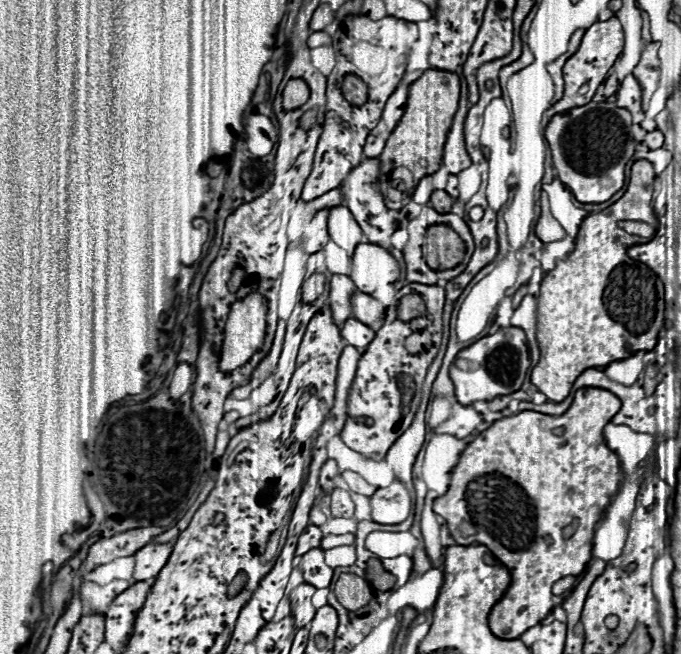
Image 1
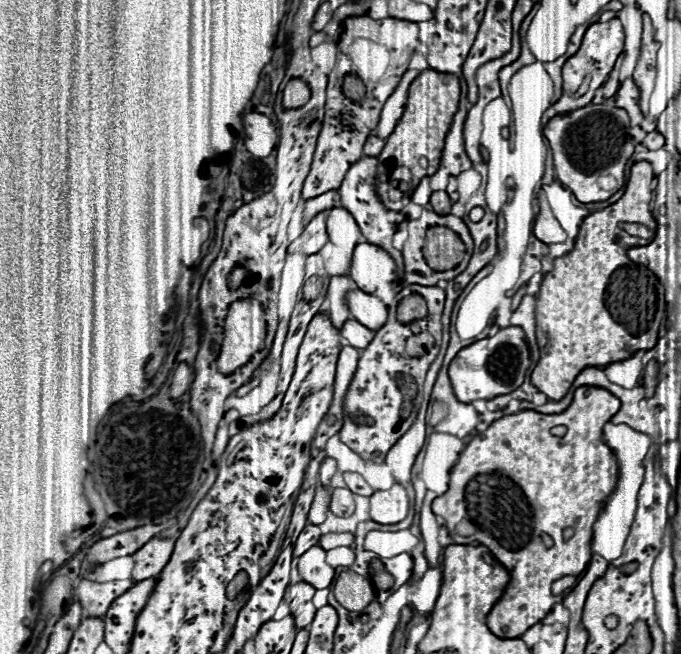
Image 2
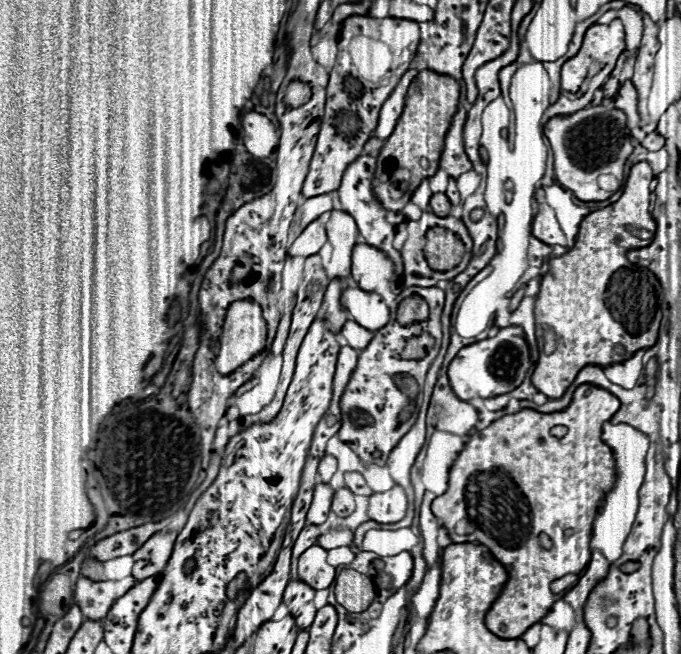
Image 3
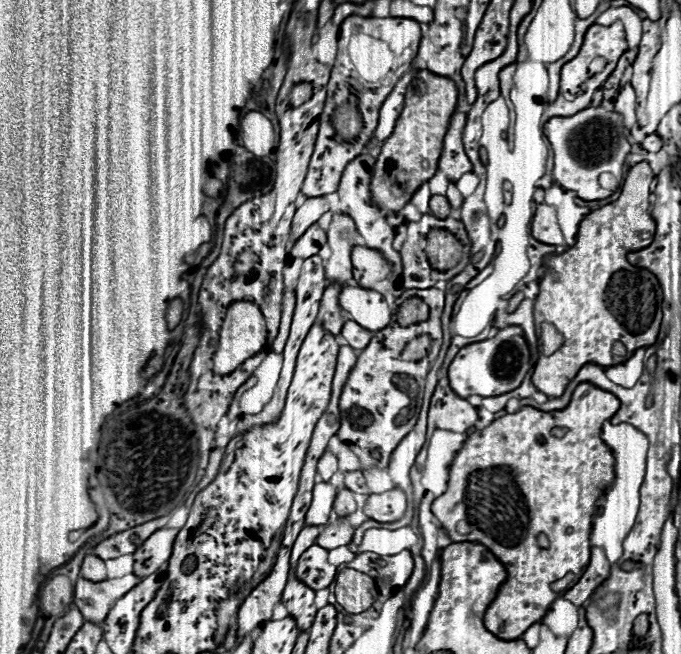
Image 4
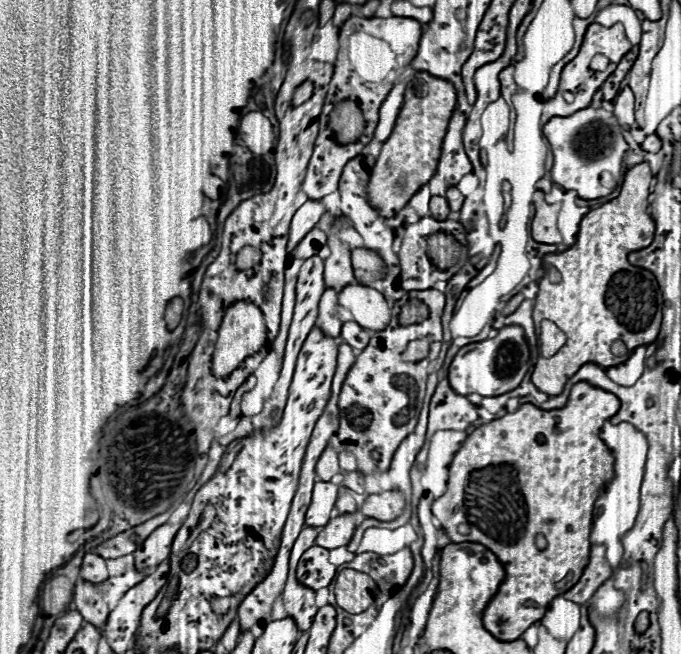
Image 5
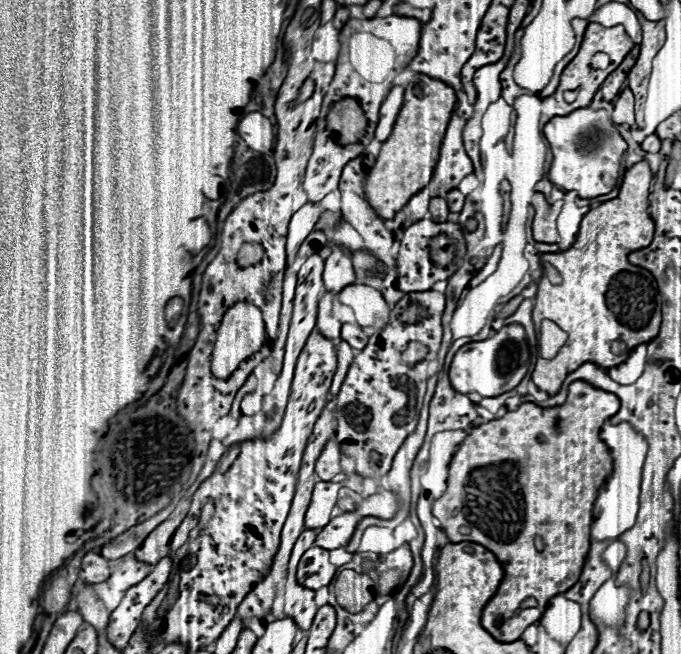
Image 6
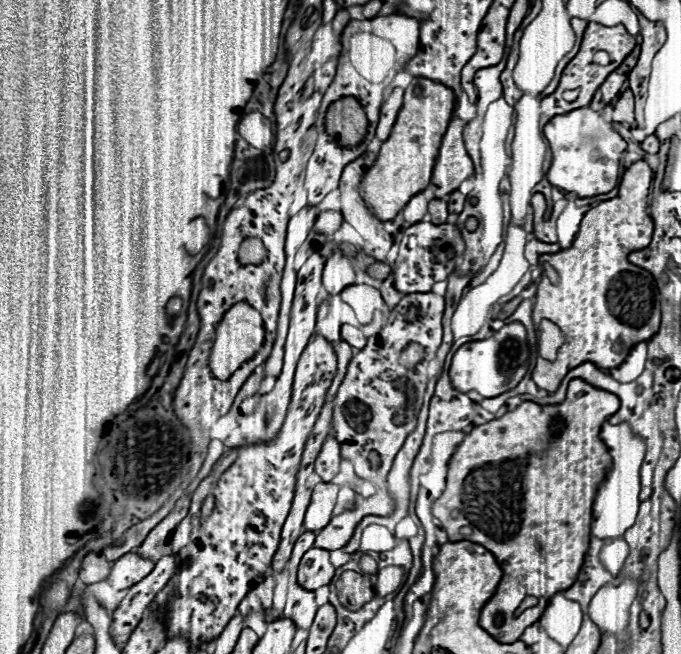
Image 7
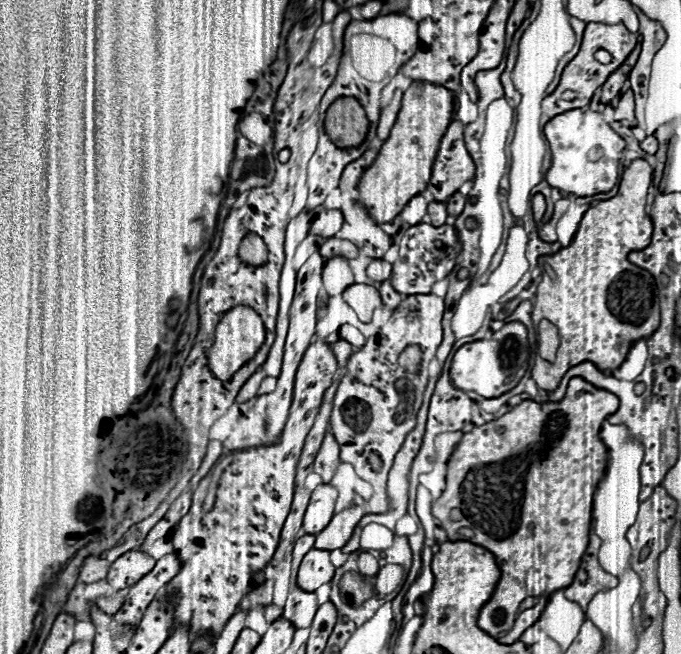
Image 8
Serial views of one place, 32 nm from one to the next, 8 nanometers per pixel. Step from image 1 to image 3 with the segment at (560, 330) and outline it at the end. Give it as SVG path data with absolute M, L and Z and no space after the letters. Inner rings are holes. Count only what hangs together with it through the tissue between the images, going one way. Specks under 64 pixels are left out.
M648 162L634 164L626 178L620 200L602 210L590 212L580 224L580 232L576 236L574 248L558 258L550 258L550 272L540 282L534 316L536 316L538 334L542 334L544 324L552 326L552 330L560 336L560 342L552 354L548 354L548 356L540 354L534 374L532 374L532 384L548 398L560 398L566 392L566 388L572 384L572 380L576 378L580 368L584 368L588 364L594 364L594 366L618 364L618 362L628 360L636 350L650 348L656 344L662 314L658 314L658 304L656 304L658 298L654 298L652 288L650 288L652 296L648 294L650 304L646 308L646 314L638 318L636 336L630 334L620 322L614 320L614 316L610 314L610 310L606 308L606 302L604 302L604 292L608 288L610 276L620 268L636 270L628 262L626 254L632 248L642 248L642 246L650 244L650 240L646 242L646 240L640 240L634 234L630 234L626 226L644 228L650 232L656 230L656 222L652 220L652 216L648 212L652 178L654 178L654 174L652 174L652 168ZM618 344L626 350L624 354L614 352L614 348Z

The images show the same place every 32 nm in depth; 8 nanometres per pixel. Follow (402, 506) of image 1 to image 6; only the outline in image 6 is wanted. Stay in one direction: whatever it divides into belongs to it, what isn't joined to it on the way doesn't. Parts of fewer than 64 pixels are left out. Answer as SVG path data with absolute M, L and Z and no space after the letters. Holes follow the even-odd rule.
M380 488L374 496L366 498L360 506L360 510L364 512L364 516L378 516L378 518L392 518L400 508L398 498L392 492L386 492L384 488Z

